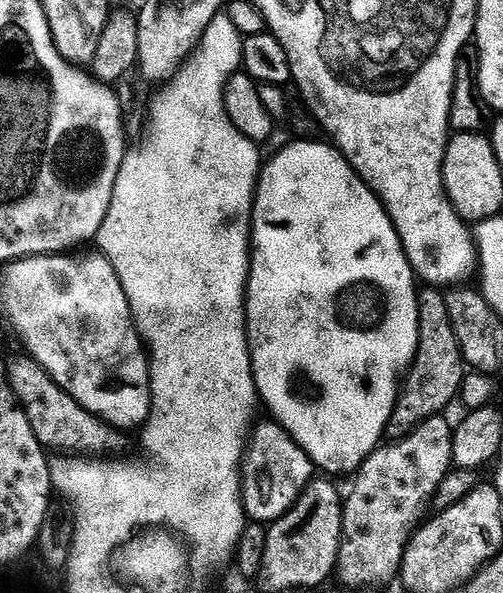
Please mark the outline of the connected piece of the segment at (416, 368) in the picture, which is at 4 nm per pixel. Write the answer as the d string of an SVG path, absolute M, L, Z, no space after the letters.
M427 284L418 291L418 296L419 343L417 352L402 379L399 396L395 399L391 418L387 421L387 434L395 440L410 434L425 420L442 415L443 409L454 398L456 401L460 397L465 377L463 353L459 347L457 332L449 320L446 293L438 285Z

